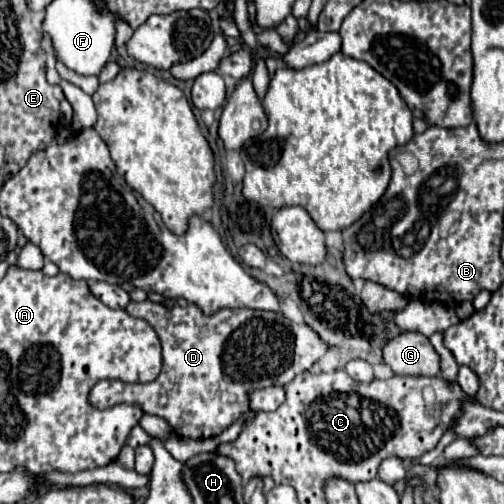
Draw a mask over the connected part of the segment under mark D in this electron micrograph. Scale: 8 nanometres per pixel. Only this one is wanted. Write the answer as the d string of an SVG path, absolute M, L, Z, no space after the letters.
M149 300L129 302L125 310L155 328L163 346L161 374L149 384L123 384L123 390L119 380L101 380L91 388L89 402L99 410L115 404L137 404L147 414L165 418L181 438L219 436L249 410L251 390L285 386L331 350L311 326L293 324L279 312L221 308L207 316L197 304L167 308Z

